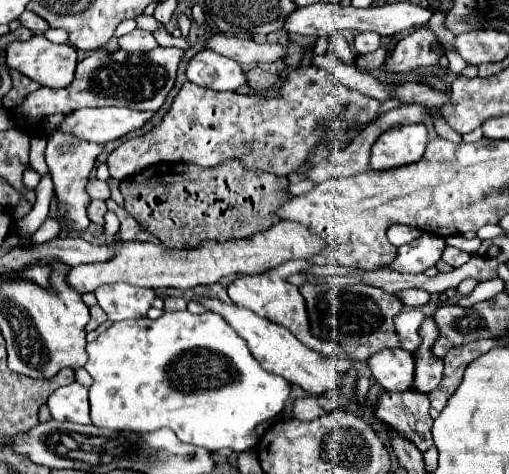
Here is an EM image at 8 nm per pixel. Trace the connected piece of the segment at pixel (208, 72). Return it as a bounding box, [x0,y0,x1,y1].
[187,50,247,90]

